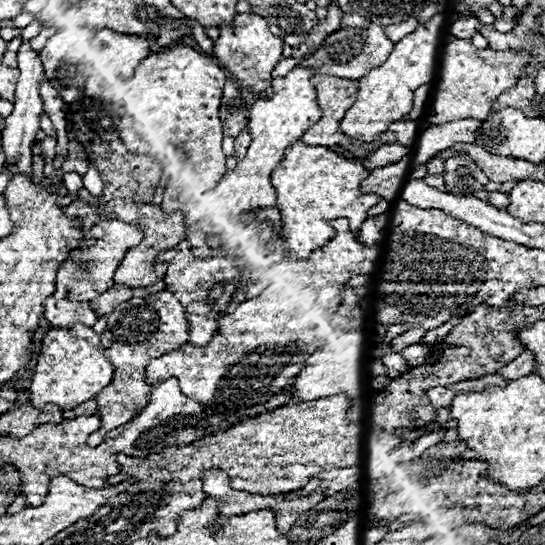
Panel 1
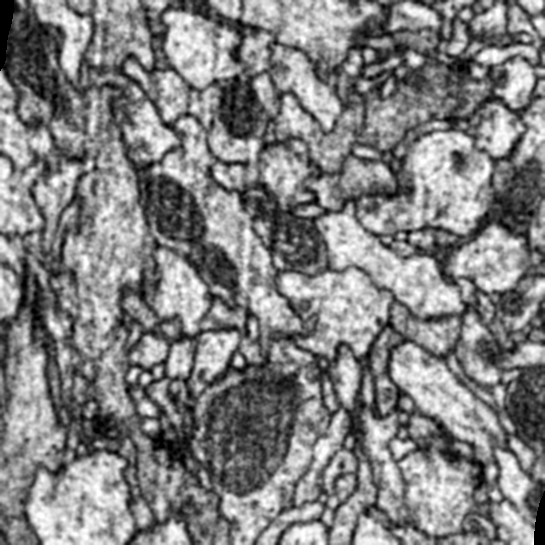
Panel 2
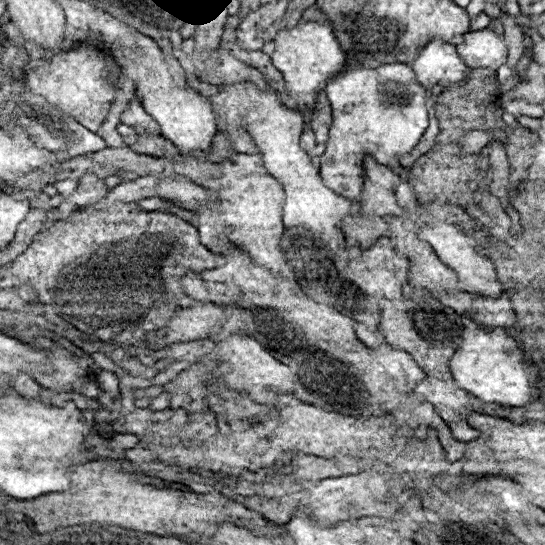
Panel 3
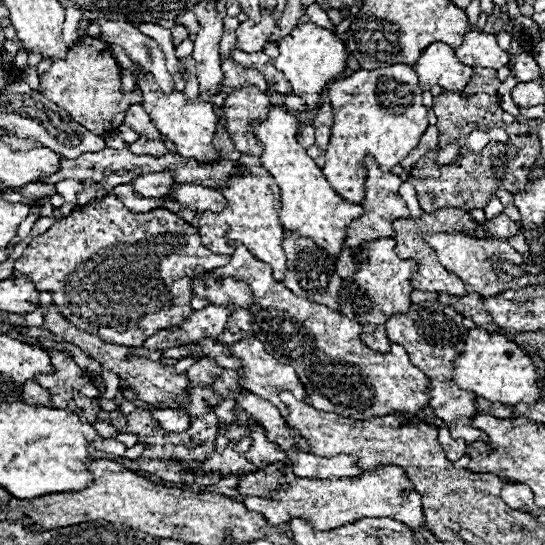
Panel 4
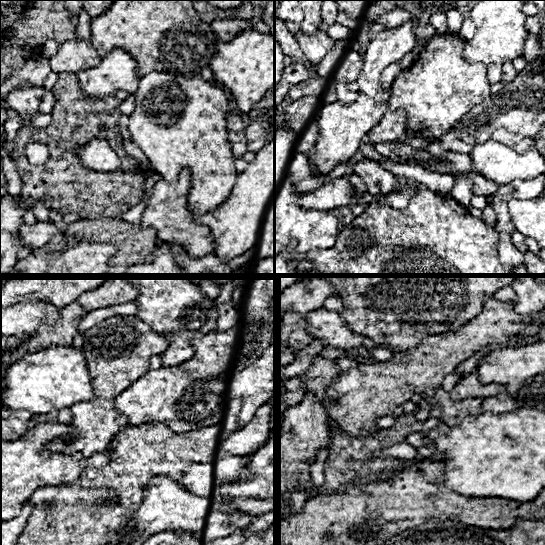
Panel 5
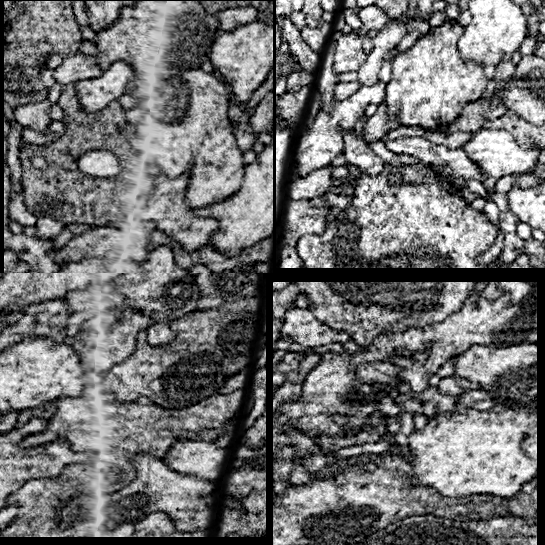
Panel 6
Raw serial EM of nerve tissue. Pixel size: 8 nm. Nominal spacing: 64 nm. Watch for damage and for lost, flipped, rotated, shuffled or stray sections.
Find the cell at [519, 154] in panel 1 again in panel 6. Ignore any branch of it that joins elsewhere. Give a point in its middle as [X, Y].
[494, 151]

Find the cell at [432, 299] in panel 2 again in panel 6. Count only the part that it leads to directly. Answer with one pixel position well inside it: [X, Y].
[253, 214]

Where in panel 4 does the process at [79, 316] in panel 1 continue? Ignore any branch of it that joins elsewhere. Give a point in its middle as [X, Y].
[542, 310]

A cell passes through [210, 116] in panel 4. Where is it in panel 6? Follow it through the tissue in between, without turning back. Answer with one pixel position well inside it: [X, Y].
[317, 149]

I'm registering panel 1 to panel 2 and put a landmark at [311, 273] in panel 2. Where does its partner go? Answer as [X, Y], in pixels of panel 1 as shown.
[276, 230]

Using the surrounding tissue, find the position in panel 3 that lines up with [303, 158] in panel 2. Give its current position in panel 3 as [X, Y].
[388, 252]

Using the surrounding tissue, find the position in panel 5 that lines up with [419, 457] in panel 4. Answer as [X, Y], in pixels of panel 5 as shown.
[138, 467]

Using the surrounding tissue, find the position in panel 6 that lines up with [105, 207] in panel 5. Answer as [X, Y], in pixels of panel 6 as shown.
[111, 216]

